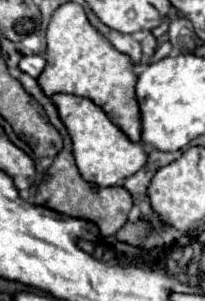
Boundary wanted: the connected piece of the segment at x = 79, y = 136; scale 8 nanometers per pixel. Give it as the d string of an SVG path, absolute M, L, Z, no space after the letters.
M53 95L51 101L57 107L59 119L67 127L67 133L73 141L73 157L81 177L97 187L113 187L119 181L131 177L147 163L147 153L141 143L131 143L103 113L101 107L91 103L85 97L77 95Z

